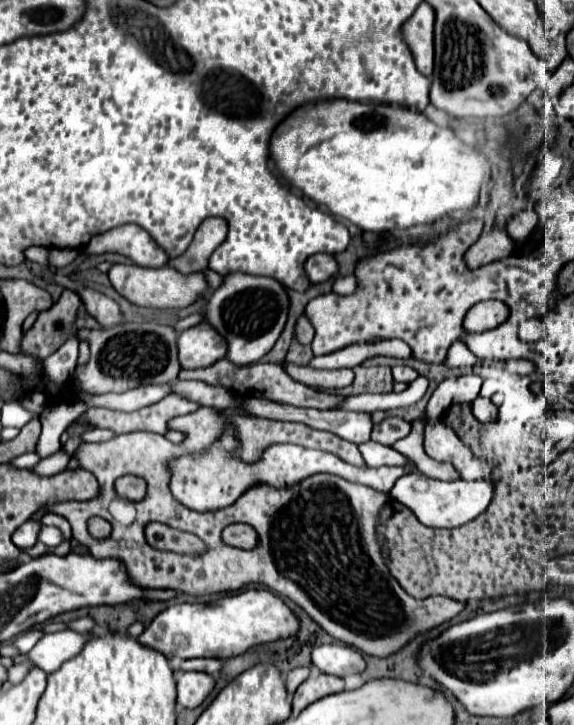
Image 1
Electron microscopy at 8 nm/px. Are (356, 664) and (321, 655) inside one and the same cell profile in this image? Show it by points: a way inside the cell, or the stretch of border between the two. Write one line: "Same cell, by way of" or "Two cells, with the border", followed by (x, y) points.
Same cell, by way of (339, 661)

